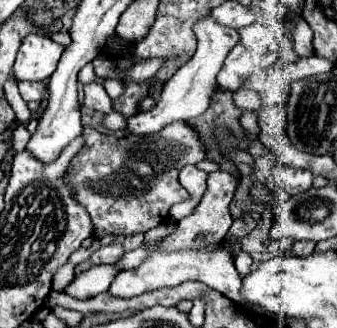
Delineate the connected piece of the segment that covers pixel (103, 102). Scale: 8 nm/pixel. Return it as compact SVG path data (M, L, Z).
M89 83L85 85L85 105L101 111L101 113L111 113L113 111L113 99L107 95L107 91L103 89L103 85L99 83Z

